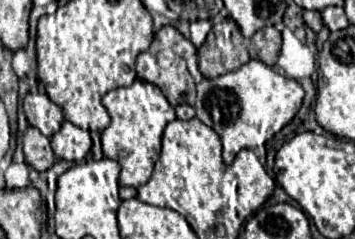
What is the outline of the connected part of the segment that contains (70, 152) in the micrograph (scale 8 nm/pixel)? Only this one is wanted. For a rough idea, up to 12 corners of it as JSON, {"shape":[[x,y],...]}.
{"shape":[[64,121],[54,133],[56,157],[80,163],[92,147],[90,133]]}

